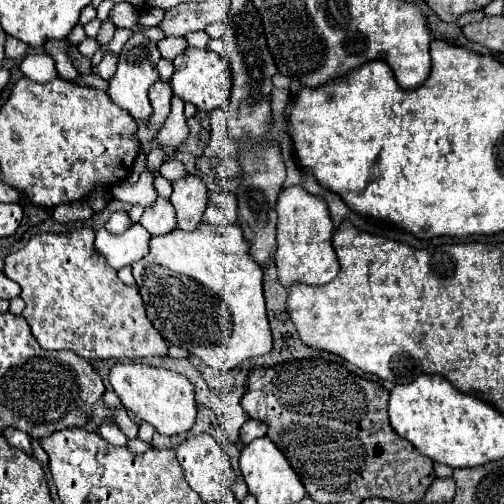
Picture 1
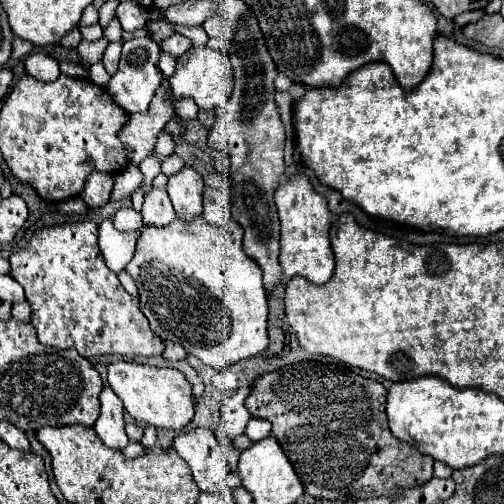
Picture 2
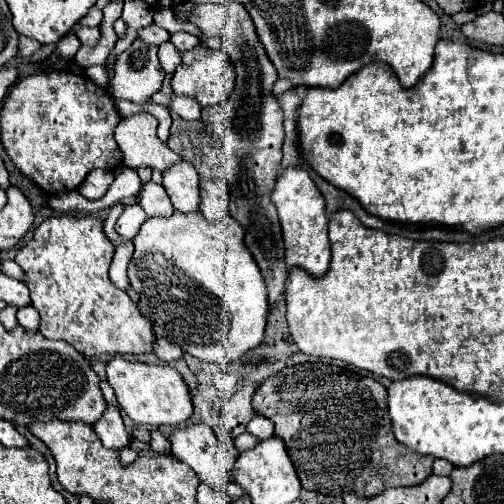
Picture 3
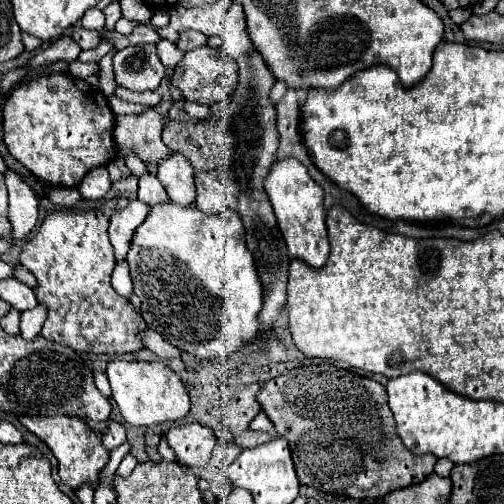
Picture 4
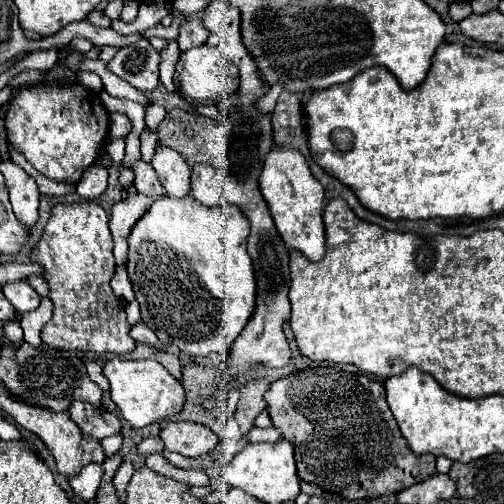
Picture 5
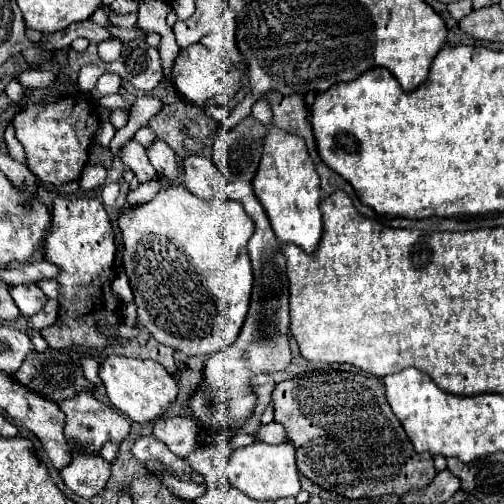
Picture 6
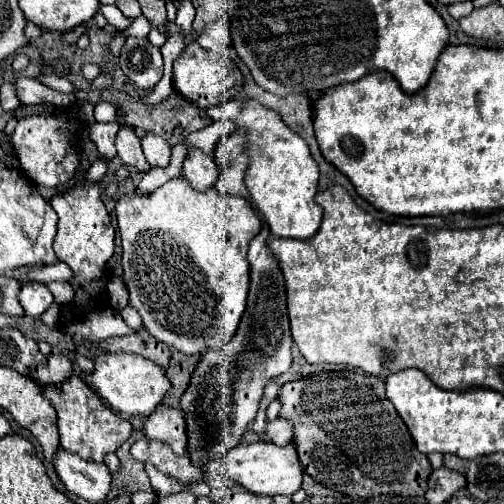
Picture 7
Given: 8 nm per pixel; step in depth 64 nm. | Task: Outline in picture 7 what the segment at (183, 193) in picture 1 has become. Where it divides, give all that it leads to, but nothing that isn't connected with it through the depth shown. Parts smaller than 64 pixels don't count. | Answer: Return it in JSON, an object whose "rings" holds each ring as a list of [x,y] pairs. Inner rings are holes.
{"rings":[[[146,134],[142,138],[142,150],[150,166],[166,168],[170,164],[170,146],[166,144],[166,140],[160,140],[160,136]]]}

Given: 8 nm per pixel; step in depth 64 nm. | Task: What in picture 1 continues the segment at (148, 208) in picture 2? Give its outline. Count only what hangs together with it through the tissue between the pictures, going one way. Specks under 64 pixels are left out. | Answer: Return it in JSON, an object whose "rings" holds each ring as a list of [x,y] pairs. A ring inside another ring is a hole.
{"rings":[[[158,198],[152,208],[144,210],[144,214],[140,218],[140,224],[152,236],[162,236],[162,234],[168,234],[168,232],[176,230],[176,216],[174,216],[172,204],[164,198]]]}

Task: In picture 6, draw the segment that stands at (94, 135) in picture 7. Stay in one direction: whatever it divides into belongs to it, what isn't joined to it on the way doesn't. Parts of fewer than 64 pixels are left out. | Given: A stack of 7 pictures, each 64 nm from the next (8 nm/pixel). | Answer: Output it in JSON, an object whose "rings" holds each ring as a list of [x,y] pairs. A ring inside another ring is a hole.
{"rings":[[[104,124],[104,126],[100,126],[100,130],[96,132],[96,142],[98,142],[100,146],[108,148],[110,140],[114,138],[114,132],[116,132],[116,130],[112,130],[112,126],[110,126],[110,124]]]}

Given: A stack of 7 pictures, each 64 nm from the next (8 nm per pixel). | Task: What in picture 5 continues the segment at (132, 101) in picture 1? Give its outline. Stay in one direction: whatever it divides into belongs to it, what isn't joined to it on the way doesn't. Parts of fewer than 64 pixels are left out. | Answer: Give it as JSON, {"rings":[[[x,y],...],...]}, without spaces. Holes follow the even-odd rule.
{"rings":[[[142,40],[132,46],[120,48],[112,62],[108,62],[108,70],[134,88],[152,92],[158,86],[158,64],[160,54],[148,40]]]}

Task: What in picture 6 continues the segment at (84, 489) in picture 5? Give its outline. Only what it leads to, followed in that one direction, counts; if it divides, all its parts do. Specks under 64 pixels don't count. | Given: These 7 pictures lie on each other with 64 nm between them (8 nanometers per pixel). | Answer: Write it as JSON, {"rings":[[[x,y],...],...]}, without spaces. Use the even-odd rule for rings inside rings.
{"rings":[[[76,454],[60,474],[70,490],[88,500],[104,490],[110,478],[110,464],[102,456]]]}

